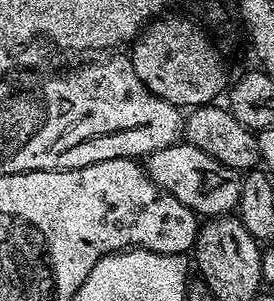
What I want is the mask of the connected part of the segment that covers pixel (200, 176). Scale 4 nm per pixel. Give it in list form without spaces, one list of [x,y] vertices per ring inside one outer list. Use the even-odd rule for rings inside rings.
[[[179,143],[157,149],[145,158],[144,168],[156,187],[180,199],[180,203],[197,213],[199,218],[225,217],[237,210],[242,186],[239,170],[230,169],[224,163],[212,159],[212,155],[204,155],[200,147]]]

